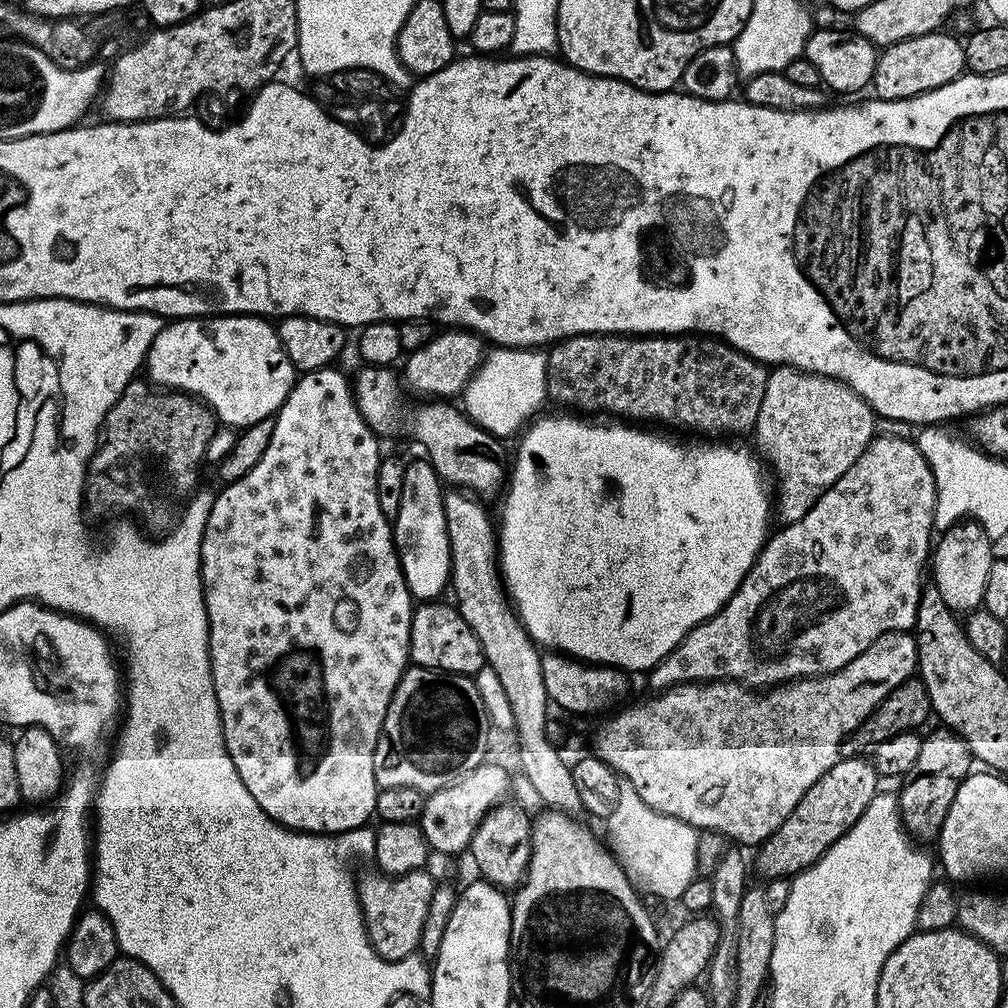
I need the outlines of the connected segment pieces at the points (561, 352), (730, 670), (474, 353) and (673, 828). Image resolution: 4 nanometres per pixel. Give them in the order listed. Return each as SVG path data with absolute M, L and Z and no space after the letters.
M593 334L590 336L570 336L549 347L546 352L548 365L546 366L546 382L548 383L547 399L556 404L577 404L580 408L597 408L600 412L613 412L613 417L627 418L632 422L648 422L657 420L660 424L669 424L672 428L689 428L692 432L701 432L704 438L736 438L743 432L751 433L758 422L758 410L762 406L762 397L766 395L769 365L761 364L731 348L720 338L709 338L704 334L640 334L633 338L628 334Z
M877 435L866 446L866 450L858 458L858 462L854 462L854 466L850 466L850 470L846 470L846 474L842 474L842 478L838 478L838 482L834 482L834 486L830 486L817 498L814 506L810 506L810 510L801 520L793 524L785 524L779 529L781 532L773 531L769 535L764 549L760 551L754 562L754 566L746 574L746 578L742 578L738 590L734 590L734 594L726 602L726 606L720 608L717 616L712 616L706 622L694 626L694 630L690 630L684 635L682 642L678 642L676 649L670 654L666 654L663 662L647 673L649 686L652 687L652 690L663 690L672 688L676 684L734 680L753 690L764 690L769 686L786 684L789 680L802 680L805 676L824 676L828 672L842 670L850 662L854 662L854 658L858 658L858 654L862 654L862 650L866 650L874 641L882 638L882 634L915 629L922 587L920 575L923 572L925 575L926 565L930 560L930 549L934 544L935 504L934 474L931 473L926 458L919 452L915 443L911 439L903 440L900 436Z
M440 330L434 339L426 342L426 346L411 353L407 357L408 361L407 359L403 361L405 364L402 380L407 391L409 388L410 391L417 392L420 398L459 397L470 382L470 378L484 363L485 355L485 341L477 333L471 330Z
M628 780L618 782L618 806L614 806L614 814L606 818L606 824L624 871L645 893L653 892L664 900L676 902L686 886L697 880L700 866L697 829L646 806Z

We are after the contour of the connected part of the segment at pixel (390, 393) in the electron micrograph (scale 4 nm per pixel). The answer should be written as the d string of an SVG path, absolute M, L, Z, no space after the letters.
M364 366L361 369L354 376L356 404L373 432L383 434L401 428L428 451L426 459L445 485L467 490L480 498L489 498L505 487L506 460L504 464L504 448L500 445L503 443L497 437L479 428L459 407L451 408L448 402L420 402L417 408L404 408L400 401L402 384L391 367Z

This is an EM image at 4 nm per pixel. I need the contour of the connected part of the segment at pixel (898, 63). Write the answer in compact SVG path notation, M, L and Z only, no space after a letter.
M948 30L922 34L918 38L906 38L906 42L894 42L876 57L870 85L877 100L905 100L938 90L958 77L965 75L966 54L964 45L948 33Z

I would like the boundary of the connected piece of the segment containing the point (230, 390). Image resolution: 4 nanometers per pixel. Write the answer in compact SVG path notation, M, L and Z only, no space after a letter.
M217 314L173 319L154 338L146 372L147 368L147 379L153 385L195 396L211 408L221 425L228 424L224 426L232 430L275 417L298 379L275 327L263 316Z

